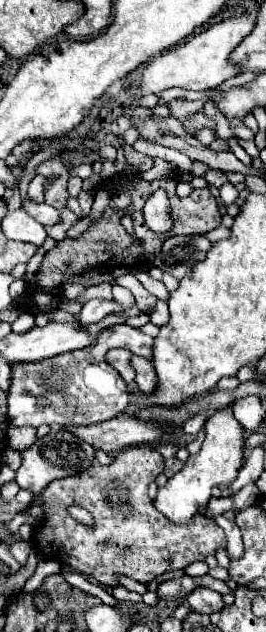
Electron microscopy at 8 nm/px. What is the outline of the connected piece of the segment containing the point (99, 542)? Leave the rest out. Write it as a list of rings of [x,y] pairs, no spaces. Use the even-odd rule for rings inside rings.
[[[133,446],[121,450],[109,466],[93,464],[83,474],[51,482],[39,500],[45,504],[47,516],[43,528],[33,534],[33,546],[37,550],[57,550],[55,554],[67,552],[75,572],[89,574],[105,586],[115,586],[117,574],[149,584],[163,572],[183,570],[197,560],[205,560],[207,554],[215,554],[217,548],[225,546],[225,534],[203,514],[195,514],[189,524],[167,522],[147,496],[149,482],[161,472],[163,456],[159,452],[147,446]],[[71,504],[85,508],[93,516],[95,526],[89,528],[77,522],[67,512]],[[125,548],[129,552],[123,552]]]

